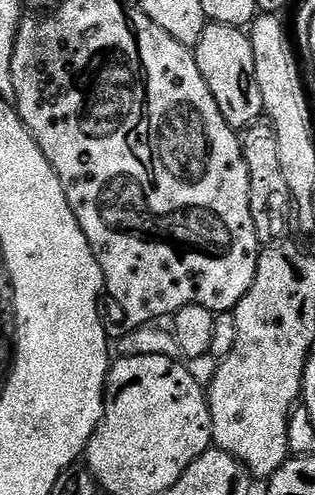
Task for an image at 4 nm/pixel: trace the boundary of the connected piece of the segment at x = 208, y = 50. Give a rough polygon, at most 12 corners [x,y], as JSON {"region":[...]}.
{"region":[[210,22],[193,51],[224,120],[264,111],[249,33]]}

